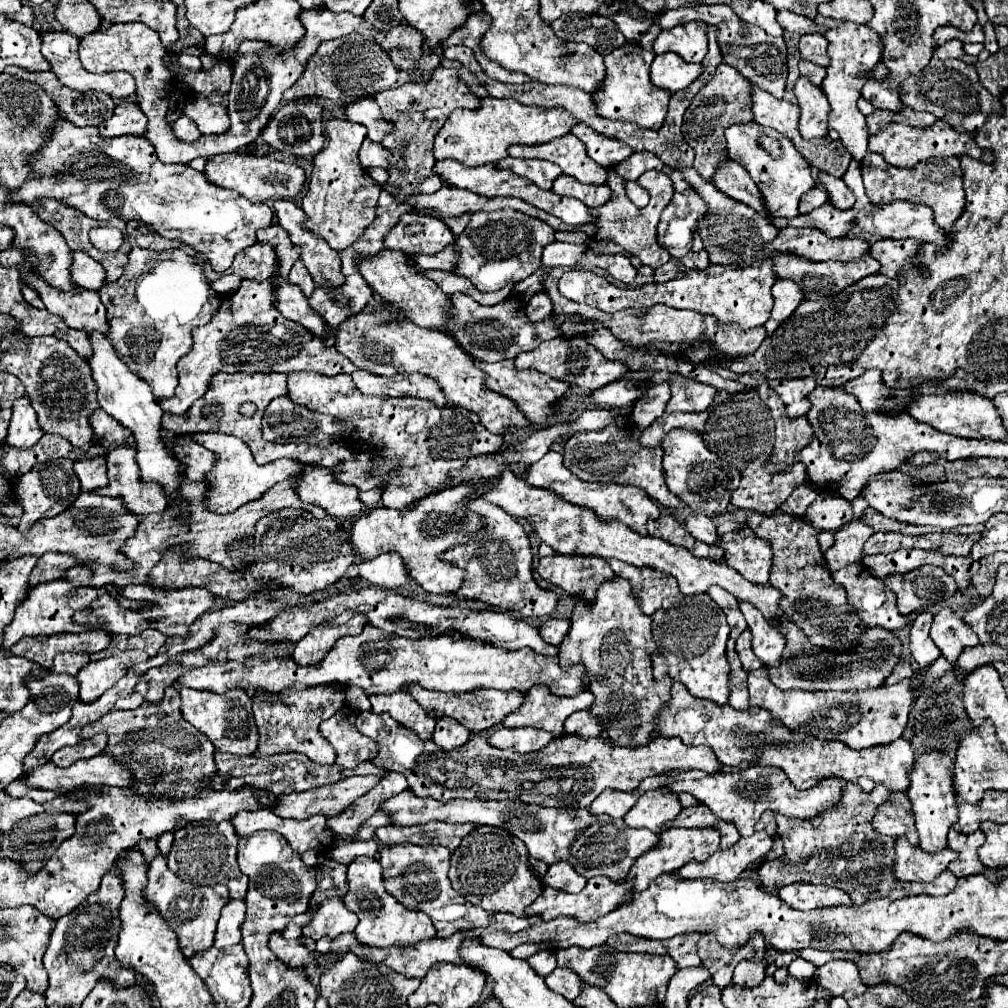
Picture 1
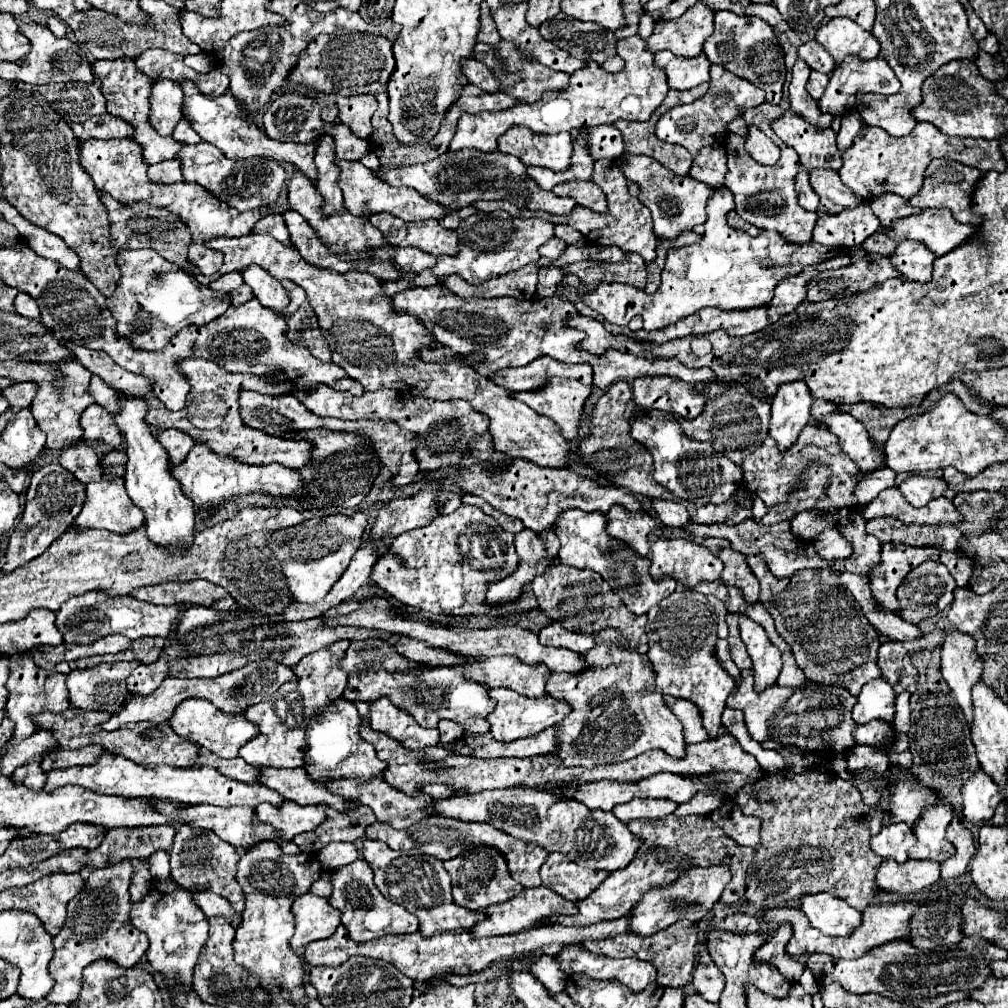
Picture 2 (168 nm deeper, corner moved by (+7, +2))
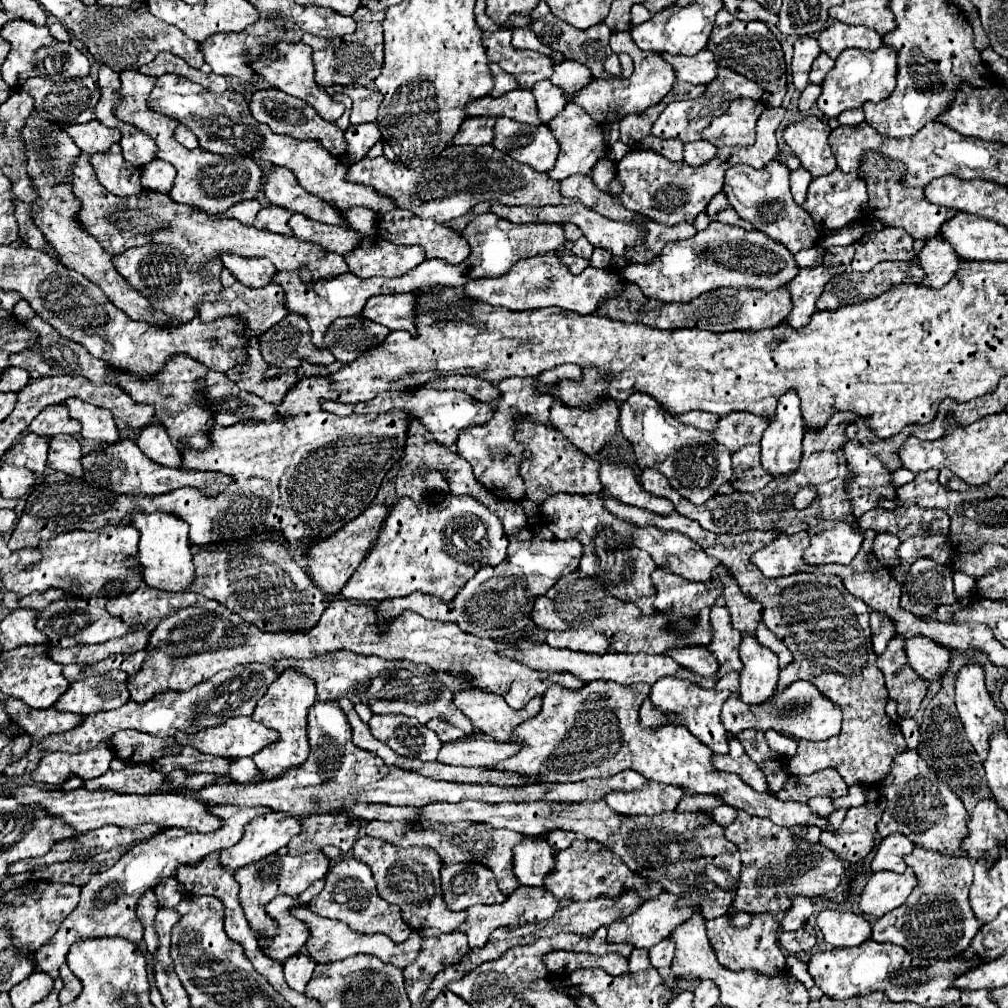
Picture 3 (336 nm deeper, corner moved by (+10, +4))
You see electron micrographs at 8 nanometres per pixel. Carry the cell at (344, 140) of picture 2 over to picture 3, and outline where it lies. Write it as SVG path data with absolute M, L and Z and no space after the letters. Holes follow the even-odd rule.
M260 89L252 93L250 99L250 113L258 123L268 125L274 133L280 135L290 135L294 139L314 139L324 143L324 149L328 149L330 154L340 157L346 153L346 141L344 141L344 133L334 125L324 121L320 115L316 115L316 111L302 99L296 99L292 95L284 95L278 89Z

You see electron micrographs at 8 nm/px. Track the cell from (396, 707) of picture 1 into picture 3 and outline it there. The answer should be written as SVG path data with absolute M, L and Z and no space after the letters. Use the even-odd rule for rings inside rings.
M372 715L368 721L372 735L386 743L394 753L420 761L436 761L442 747L434 731L404 715Z

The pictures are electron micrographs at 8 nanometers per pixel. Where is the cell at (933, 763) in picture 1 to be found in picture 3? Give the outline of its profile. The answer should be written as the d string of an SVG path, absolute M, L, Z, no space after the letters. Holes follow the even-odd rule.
M916 847L908 857L906 865L914 871L918 885L906 899L906 903L884 917L872 927L872 939L878 943L894 943L904 947L912 957L918 959L952 959L962 953L972 937L982 927L976 921L968 905L968 889L972 885L972 863L966 857L944 857L936 851Z

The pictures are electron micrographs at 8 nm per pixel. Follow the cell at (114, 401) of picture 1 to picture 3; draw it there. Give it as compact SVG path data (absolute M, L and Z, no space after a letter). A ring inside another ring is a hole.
M132 513L134 527L140 531L140 543L138 543L138 559L144 567L144 581L148 587L168 591L168 593L182 593L188 591L188 585L192 585L194 577L194 565L192 565L192 553L188 543L188 525L170 513Z

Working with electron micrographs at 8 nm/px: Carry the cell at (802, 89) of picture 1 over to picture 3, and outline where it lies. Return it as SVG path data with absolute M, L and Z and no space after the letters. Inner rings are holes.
M802 37L794 43L794 59L792 59L792 79L798 91L804 91L808 85L808 73L814 59L820 55L820 45L812 37Z

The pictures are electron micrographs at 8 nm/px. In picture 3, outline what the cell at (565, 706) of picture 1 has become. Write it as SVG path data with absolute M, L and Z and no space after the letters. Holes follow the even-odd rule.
M466 689L454 695L456 707L472 721L472 725L492 737L498 743L506 743L510 733L524 721L536 717L542 707L542 699L534 697L524 709L514 711L504 697L482 689Z

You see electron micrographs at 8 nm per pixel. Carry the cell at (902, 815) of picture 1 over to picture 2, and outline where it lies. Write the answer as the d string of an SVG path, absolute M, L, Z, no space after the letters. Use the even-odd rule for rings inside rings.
M889 823L871 837L871 849L883 859L907 861L907 851L915 845L913 829L907 823Z

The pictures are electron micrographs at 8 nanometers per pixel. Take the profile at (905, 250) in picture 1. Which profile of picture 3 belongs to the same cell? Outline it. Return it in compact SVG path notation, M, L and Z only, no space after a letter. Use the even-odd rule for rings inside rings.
M930 239L918 253L916 261L926 271L926 285L932 289L942 289L952 279L952 275L956 275L956 269L960 269L964 259L956 257L956 251L952 245L948 245L948 241Z

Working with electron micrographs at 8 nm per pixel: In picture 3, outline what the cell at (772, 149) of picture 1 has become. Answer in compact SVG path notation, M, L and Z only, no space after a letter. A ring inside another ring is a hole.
M766 107L766 111L758 119L758 139L752 147L724 147L716 151L716 157L704 165L704 167L692 167L682 163L668 161L656 151L628 151L622 161L618 163L618 179L624 185L624 191L620 195L620 201L626 209L644 213L646 217L652 217L656 223L666 223L674 225L680 221L694 223L694 219L706 209L708 201L722 191L722 181L724 173L738 165L738 163L748 163L754 169L766 167L774 155L778 153L776 145L776 129L784 119L786 109L772 109Z

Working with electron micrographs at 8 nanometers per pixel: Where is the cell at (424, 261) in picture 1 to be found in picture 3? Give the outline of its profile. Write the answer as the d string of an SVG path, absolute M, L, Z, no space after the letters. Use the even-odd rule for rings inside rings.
M364 237L362 243L344 255L344 261L360 279L368 277L402 277L426 259L424 249L412 245L402 247L390 241Z

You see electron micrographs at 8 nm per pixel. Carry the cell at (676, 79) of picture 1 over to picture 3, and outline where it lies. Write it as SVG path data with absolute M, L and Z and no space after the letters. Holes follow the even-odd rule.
M704 49L692 57L676 57L670 53L662 55L664 61L668 61L676 69L678 81L688 81L692 85L708 85L716 79L718 63L714 61L712 51Z

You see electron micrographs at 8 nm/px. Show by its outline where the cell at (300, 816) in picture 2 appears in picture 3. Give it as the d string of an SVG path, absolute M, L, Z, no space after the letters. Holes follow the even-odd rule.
M266 813L254 817L244 827L244 837L230 849L220 851L220 865L230 873L236 873L240 867L256 863L280 847L286 847L294 835L300 833L300 819L284 813Z

